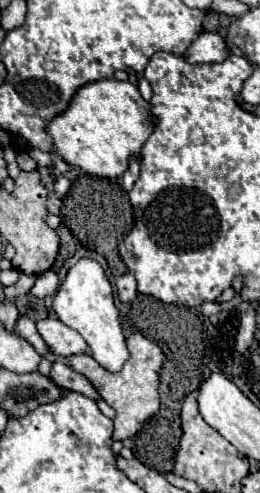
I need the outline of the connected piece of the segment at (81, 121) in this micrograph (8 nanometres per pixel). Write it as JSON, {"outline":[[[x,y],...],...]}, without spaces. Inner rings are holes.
{"outline":[[[104,79],[80,87],[70,107],[48,123],[48,135],[54,139],[54,151],[74,167],[96,177],[120,177],[130,157],[140,157],[146,139],[154,131],[150,103],[142,99],[136,85],[130,81]]]}

